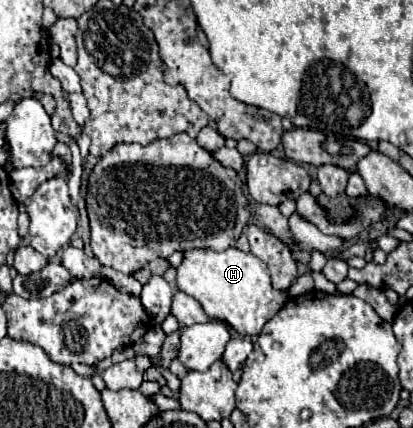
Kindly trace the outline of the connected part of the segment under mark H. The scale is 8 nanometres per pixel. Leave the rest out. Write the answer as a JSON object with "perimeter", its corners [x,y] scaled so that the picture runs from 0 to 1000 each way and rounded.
{"perimeter":[[[511,579],[448,584],[443,612],[429,621],[424,659],[438,682],[482,701],[506,743],[550,752],[584,785],[622,785],[695,706],[695,682],[661,678],[646,617],[574,579],[550,579],[540,589]]]}

